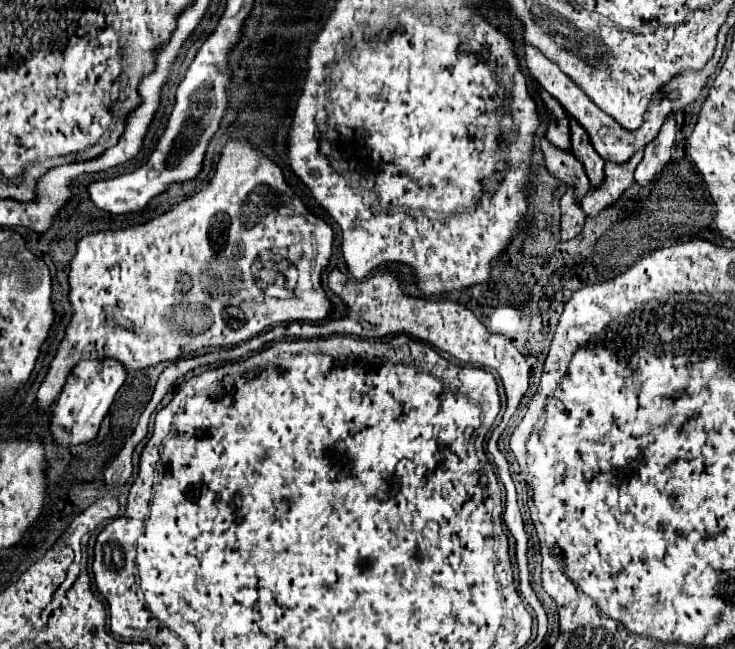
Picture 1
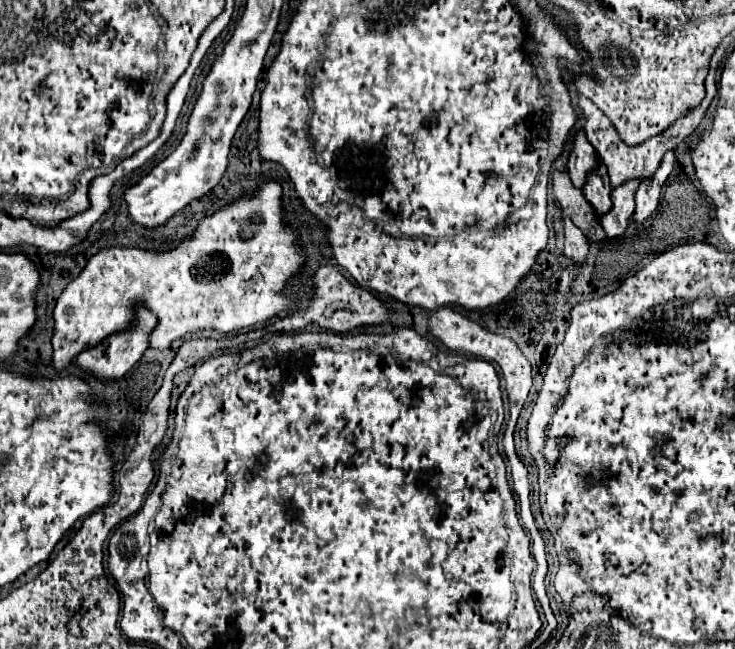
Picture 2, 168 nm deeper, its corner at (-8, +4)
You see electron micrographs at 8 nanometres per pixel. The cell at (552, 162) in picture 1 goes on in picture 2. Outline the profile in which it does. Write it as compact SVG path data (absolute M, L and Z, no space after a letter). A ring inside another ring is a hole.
M567 170L553 172L553 196L563 208L563 218L569 216L575 226L583 230L589 242L605 240L605 230L601 230L597 214L593 214L593 208L589 206L589 202L585 202L583 192L573 186Z

